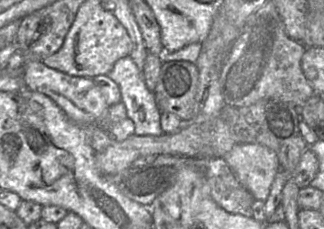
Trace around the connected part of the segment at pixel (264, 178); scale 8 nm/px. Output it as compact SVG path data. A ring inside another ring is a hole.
M235 144L223 159L254 199L265 202L280 170L276 153L261 144Z

